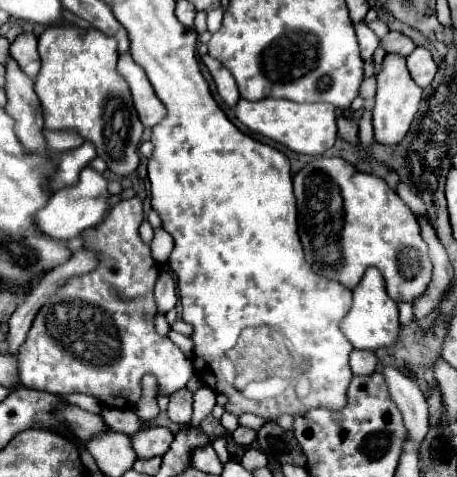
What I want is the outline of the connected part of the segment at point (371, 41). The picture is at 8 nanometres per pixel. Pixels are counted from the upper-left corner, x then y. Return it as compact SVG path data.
M364 22L354 24L354 28L356 28L356 36L358 36L358 46L360 46L360 56L362 56L362 60L368 62L368 64L374 64L372 54L374 54L374 50L376 50L376 46L380 44L378 36L376 36Z

